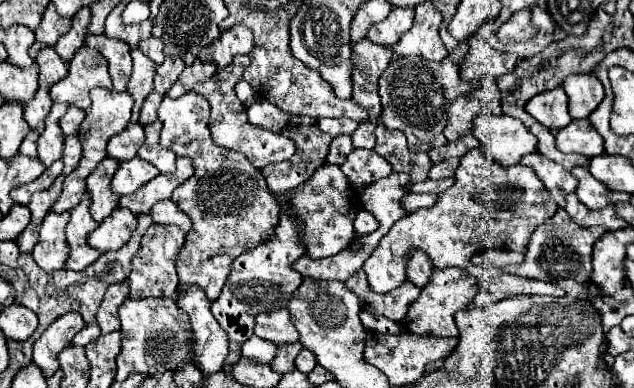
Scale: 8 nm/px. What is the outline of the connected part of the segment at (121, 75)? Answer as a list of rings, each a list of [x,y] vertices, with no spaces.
[[[104,34],[98,36],[88,36],[86,46],[98,50],[100,54],[106,56],[110,64],[110,76],[114,82],[114,90],[122,92],[126,90],[130,72],[132,72],[132,56],[130,56],[130,46],[122,40],[112,40]]]

